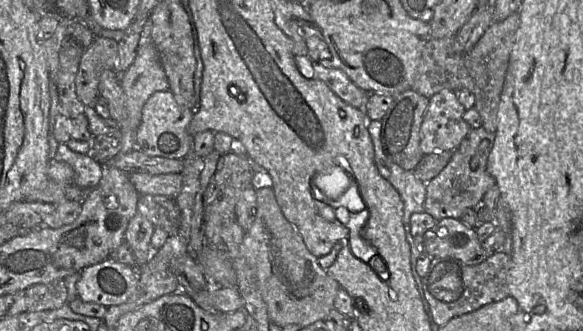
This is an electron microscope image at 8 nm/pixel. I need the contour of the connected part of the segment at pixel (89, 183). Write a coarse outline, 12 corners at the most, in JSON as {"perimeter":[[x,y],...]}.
{"perimeter":[[59,144],[54,161],[73,168],[73,184],[98,186],[102,166],[88,155]]}

